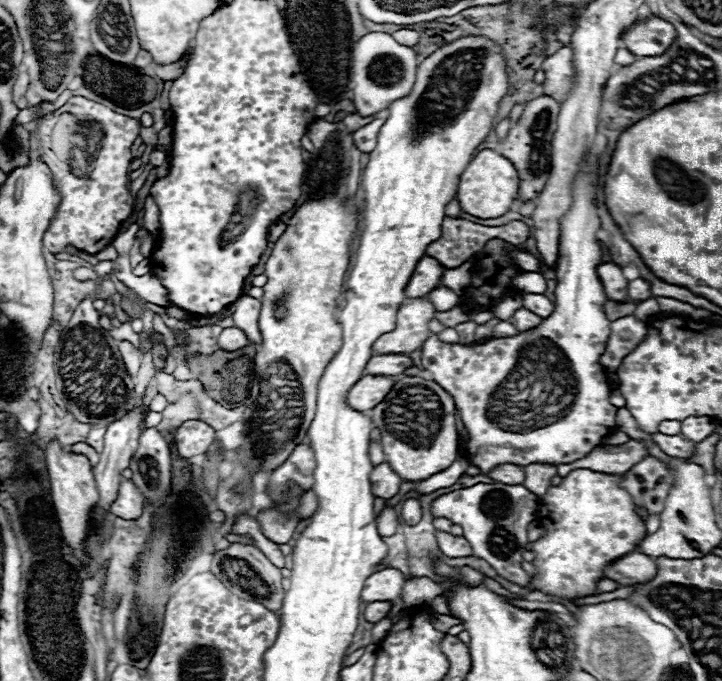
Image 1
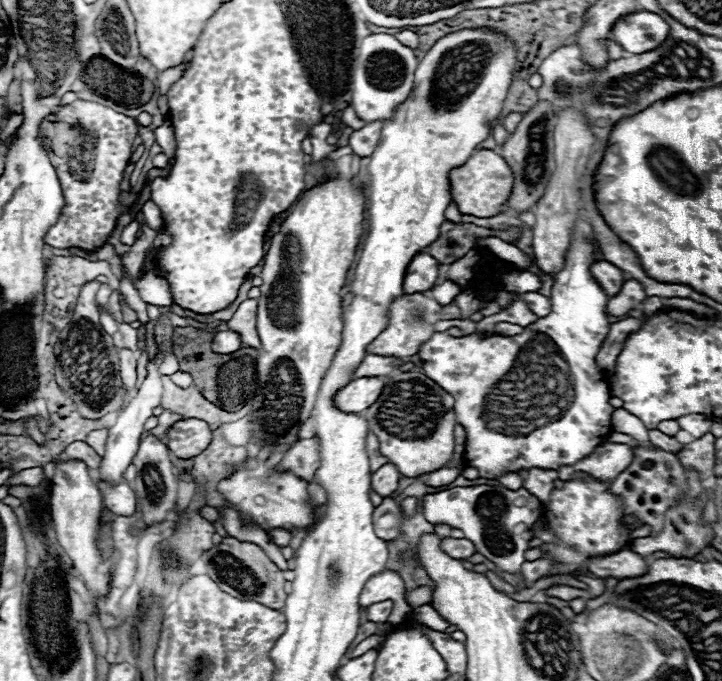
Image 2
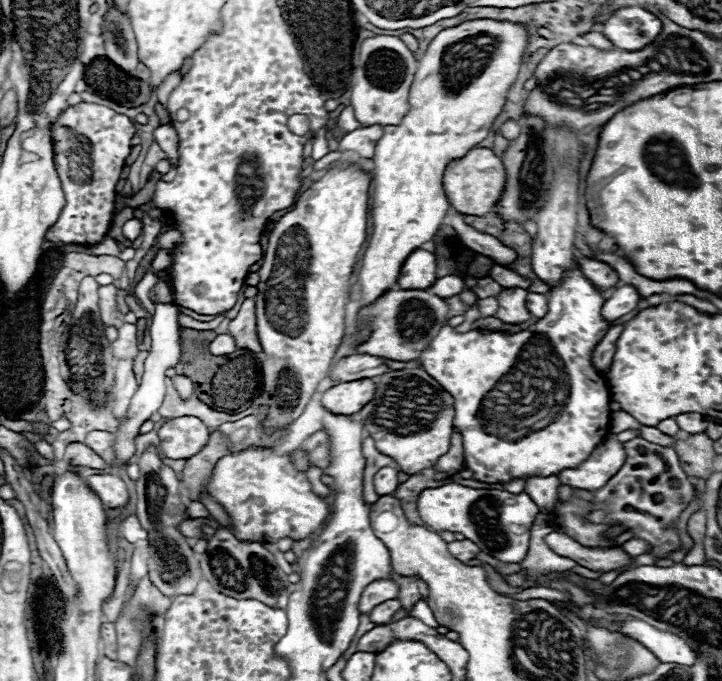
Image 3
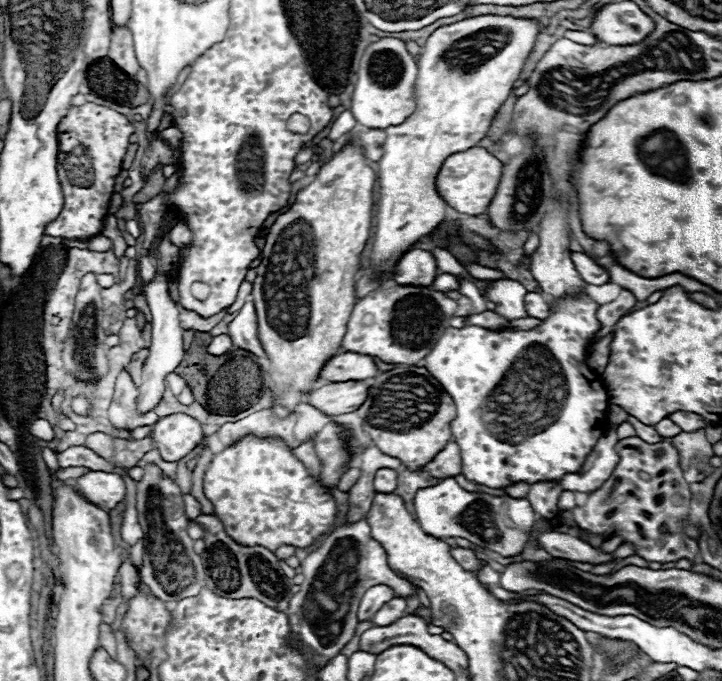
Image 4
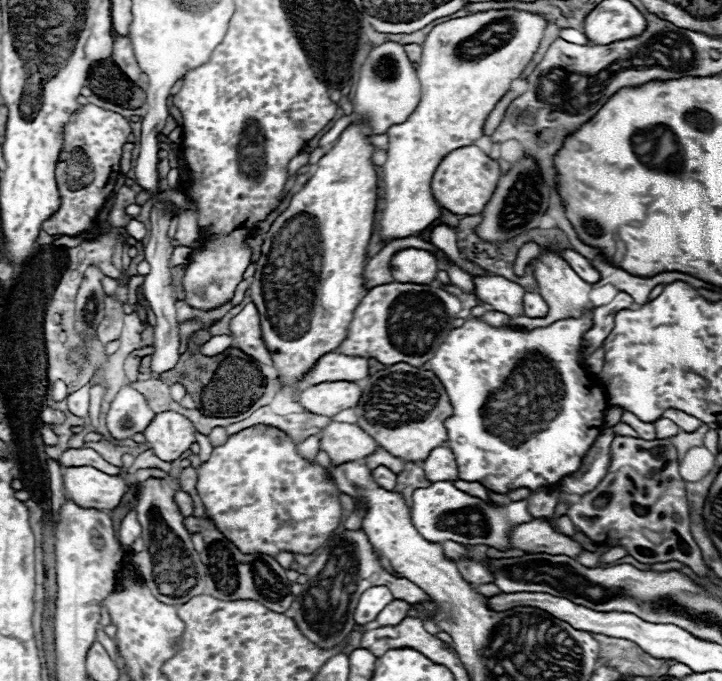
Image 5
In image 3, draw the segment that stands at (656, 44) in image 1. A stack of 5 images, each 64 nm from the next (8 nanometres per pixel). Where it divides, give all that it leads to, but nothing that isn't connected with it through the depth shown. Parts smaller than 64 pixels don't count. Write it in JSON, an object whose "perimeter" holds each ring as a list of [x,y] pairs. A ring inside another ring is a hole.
{"perimeter":[[[628,6],[616,10],[602,26],[600,32],[616,46],[628,52],[640,50],[662,32],[662,22],[644,8]]]}

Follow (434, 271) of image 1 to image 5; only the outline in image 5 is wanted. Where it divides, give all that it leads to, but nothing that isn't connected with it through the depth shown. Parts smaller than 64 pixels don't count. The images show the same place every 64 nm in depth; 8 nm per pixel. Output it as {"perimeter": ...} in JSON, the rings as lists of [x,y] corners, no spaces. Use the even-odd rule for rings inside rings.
{"perimeter":[[[418,248],[400,250],[392,258],[394,280],[412,280],[412,284],[430,284],[438,274],[438,260],[434,254]]]}

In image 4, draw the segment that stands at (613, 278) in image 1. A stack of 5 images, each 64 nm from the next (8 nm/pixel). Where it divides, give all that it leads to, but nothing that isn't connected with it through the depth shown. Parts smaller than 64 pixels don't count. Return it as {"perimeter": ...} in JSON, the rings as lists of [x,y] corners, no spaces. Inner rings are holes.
{"perimeter":[[[572,252],[572,262],[576,264],[576,270],[580,272],[584,282],[596,284],[596,286],[610,282],[610,274],[606,272],[606,268],[598,266],[590,256],[586,256],[582,252]]]}

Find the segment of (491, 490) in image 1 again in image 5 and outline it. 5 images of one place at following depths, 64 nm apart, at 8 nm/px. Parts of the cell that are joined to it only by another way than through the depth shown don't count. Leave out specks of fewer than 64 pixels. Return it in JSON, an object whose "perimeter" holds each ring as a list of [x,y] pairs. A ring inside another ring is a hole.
{"perimeter":[[[434,482],[428,488],[418,488],[412,494],[412,522],[416,530],[430,542],[456,540],[464,544],[486,544],[498,550],[510,550],[510,530],[516,524],[526,524],[532,520],[528,514],[528,502],[508,502],[508,504],[488,504],[476,496],[470,496],[454,486],[454,482]]]}

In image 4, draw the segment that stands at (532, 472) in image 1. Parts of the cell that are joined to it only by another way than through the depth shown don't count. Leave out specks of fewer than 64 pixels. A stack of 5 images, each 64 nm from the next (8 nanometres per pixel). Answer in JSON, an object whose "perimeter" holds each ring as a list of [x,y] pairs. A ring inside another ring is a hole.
{"perimeter":[[[548,480],[548,482],[536,482],[528,490],[528,500],[538,516],[544,518],[554,518],[558,514],[558,496],[562,488],[558,482]]]}

